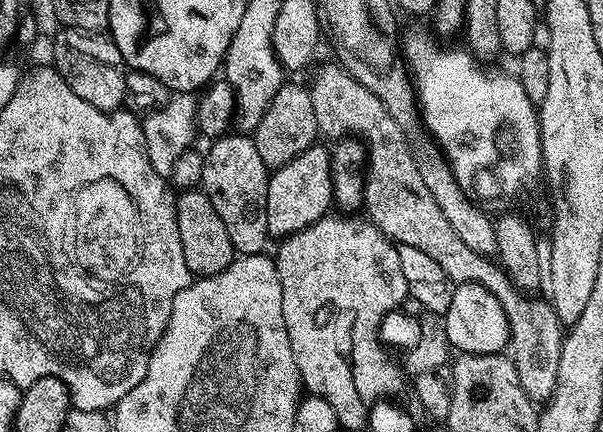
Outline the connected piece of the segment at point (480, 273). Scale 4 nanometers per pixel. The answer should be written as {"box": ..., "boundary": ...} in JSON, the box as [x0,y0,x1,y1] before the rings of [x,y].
{"box":[308,64,563,402],"boundary":[[[332,64],[323,66],[314,75],[313,82],[308,82],[311,108],[315,110],[315,123],[322,134],[330,133],[333,139],[345,134],[356,135],[367,146],[363,209],[369,212],[366,213],[368,220],[398,246],[406,245],[422,253],[426,262],[439,263],[439,267],[447,271],[450,281],[457,285],[482,285],[499,299],[509,320],[508,348],[519,375],[519,383],[533,402],[548,402],[559,375],[563,340],[563,326],[552,304],[545,299],[540,301],[537,295],[526,295],[513,285],[508,274],[492,256],[473,251],[467,247],[467,243],[463,243],[463,239],[459,239],[459,235],[455,235],[455,227],[447,223],[443,211],[439,211],[439,203],[431,199],[431,191],[427,191],[423,175],[419,175],[410,142],[401,132],[399,123],[395,123],[387,107],[383,107],[381,100],[367,91],[363,83],[359,83],[340,64]]]}

